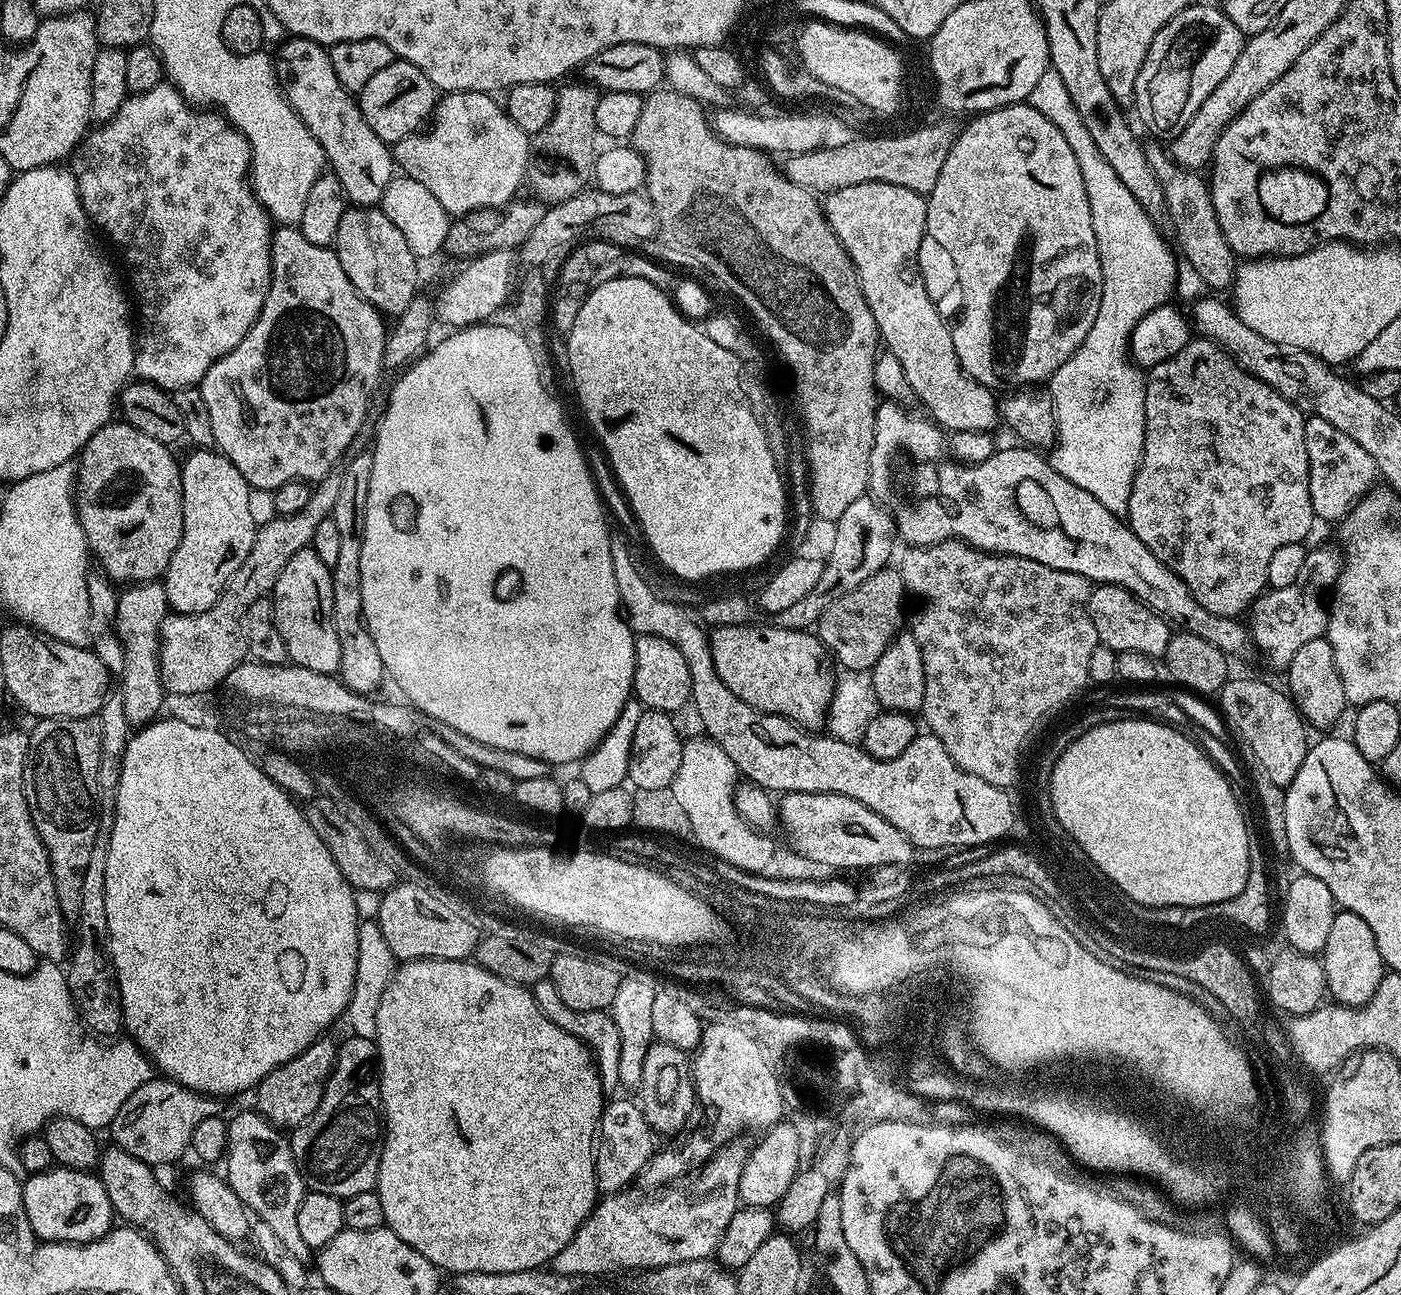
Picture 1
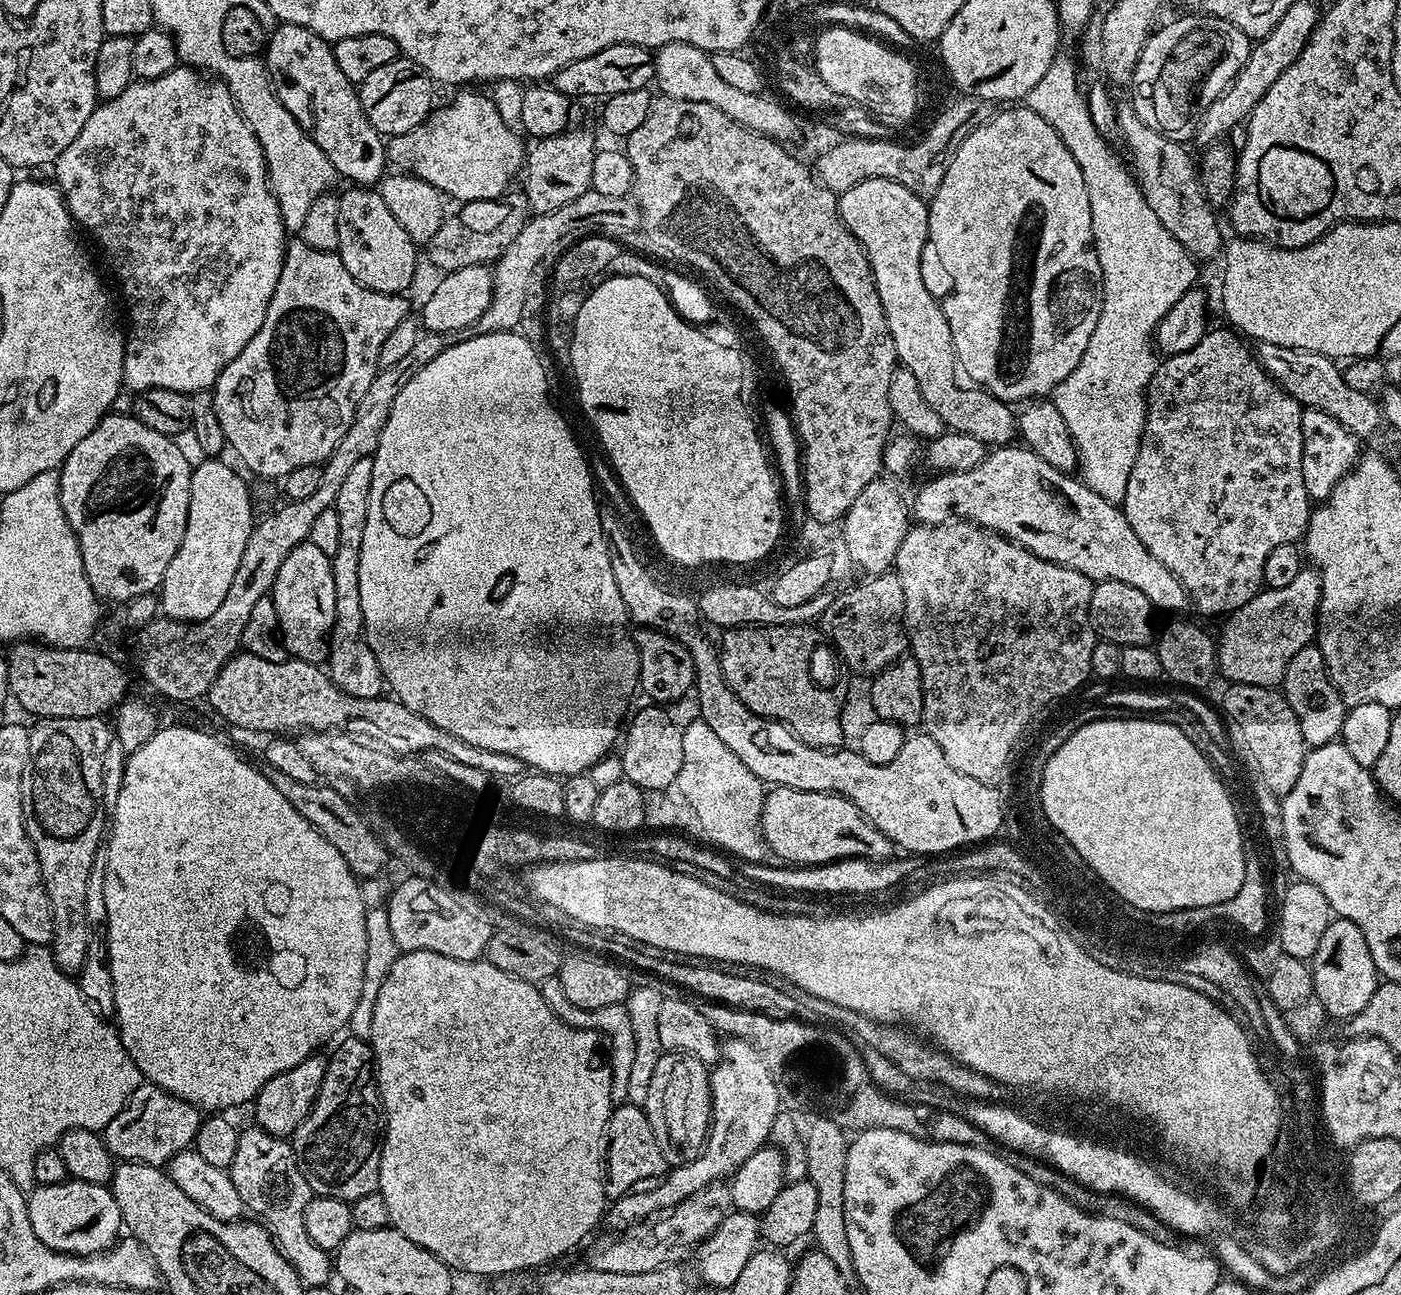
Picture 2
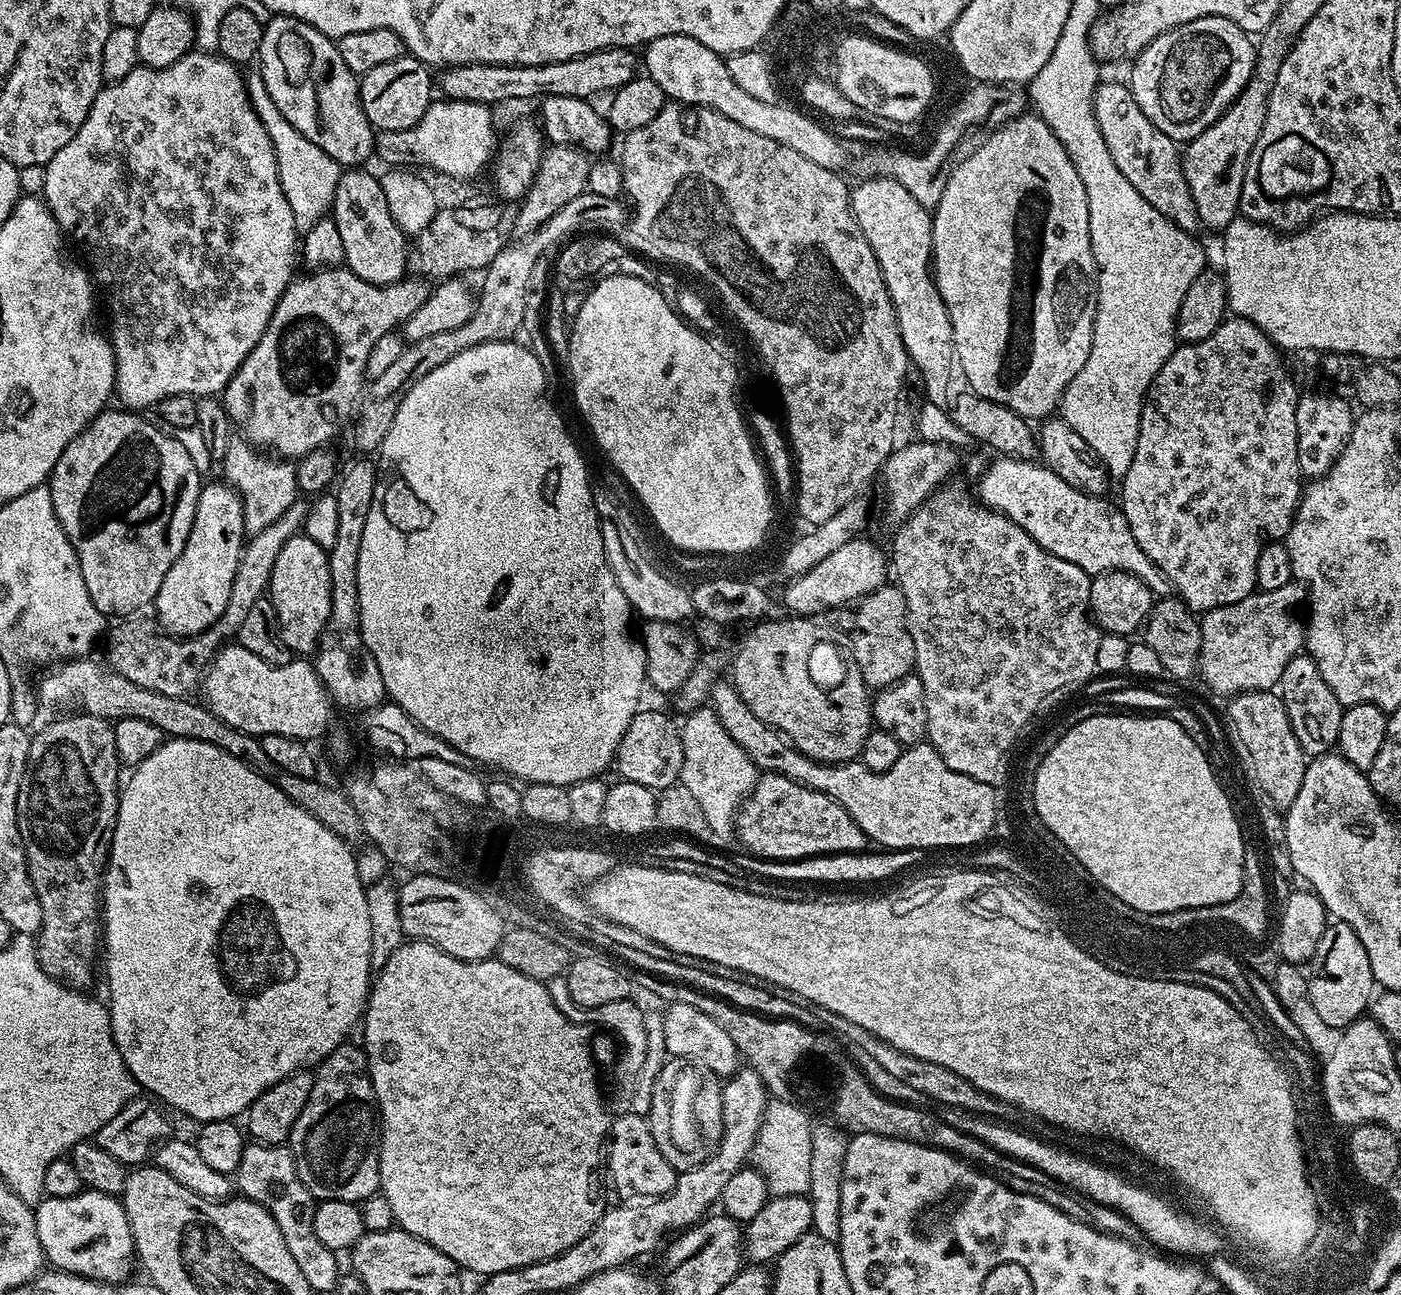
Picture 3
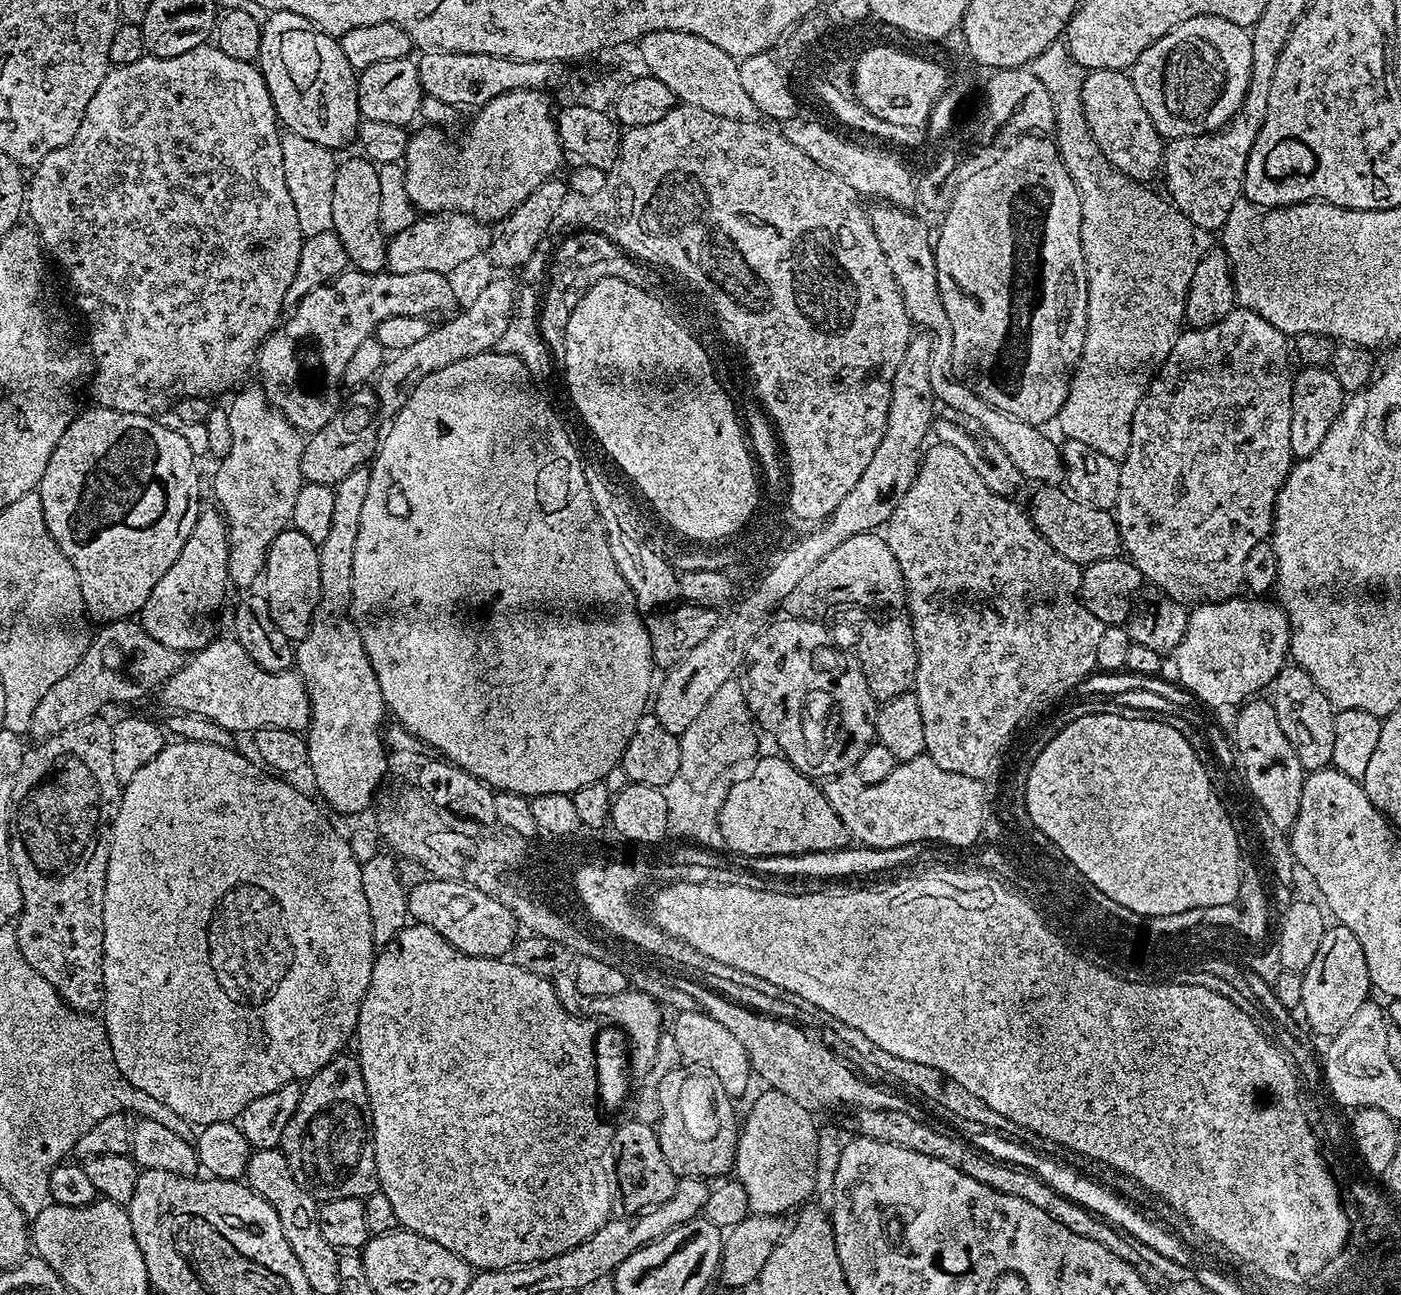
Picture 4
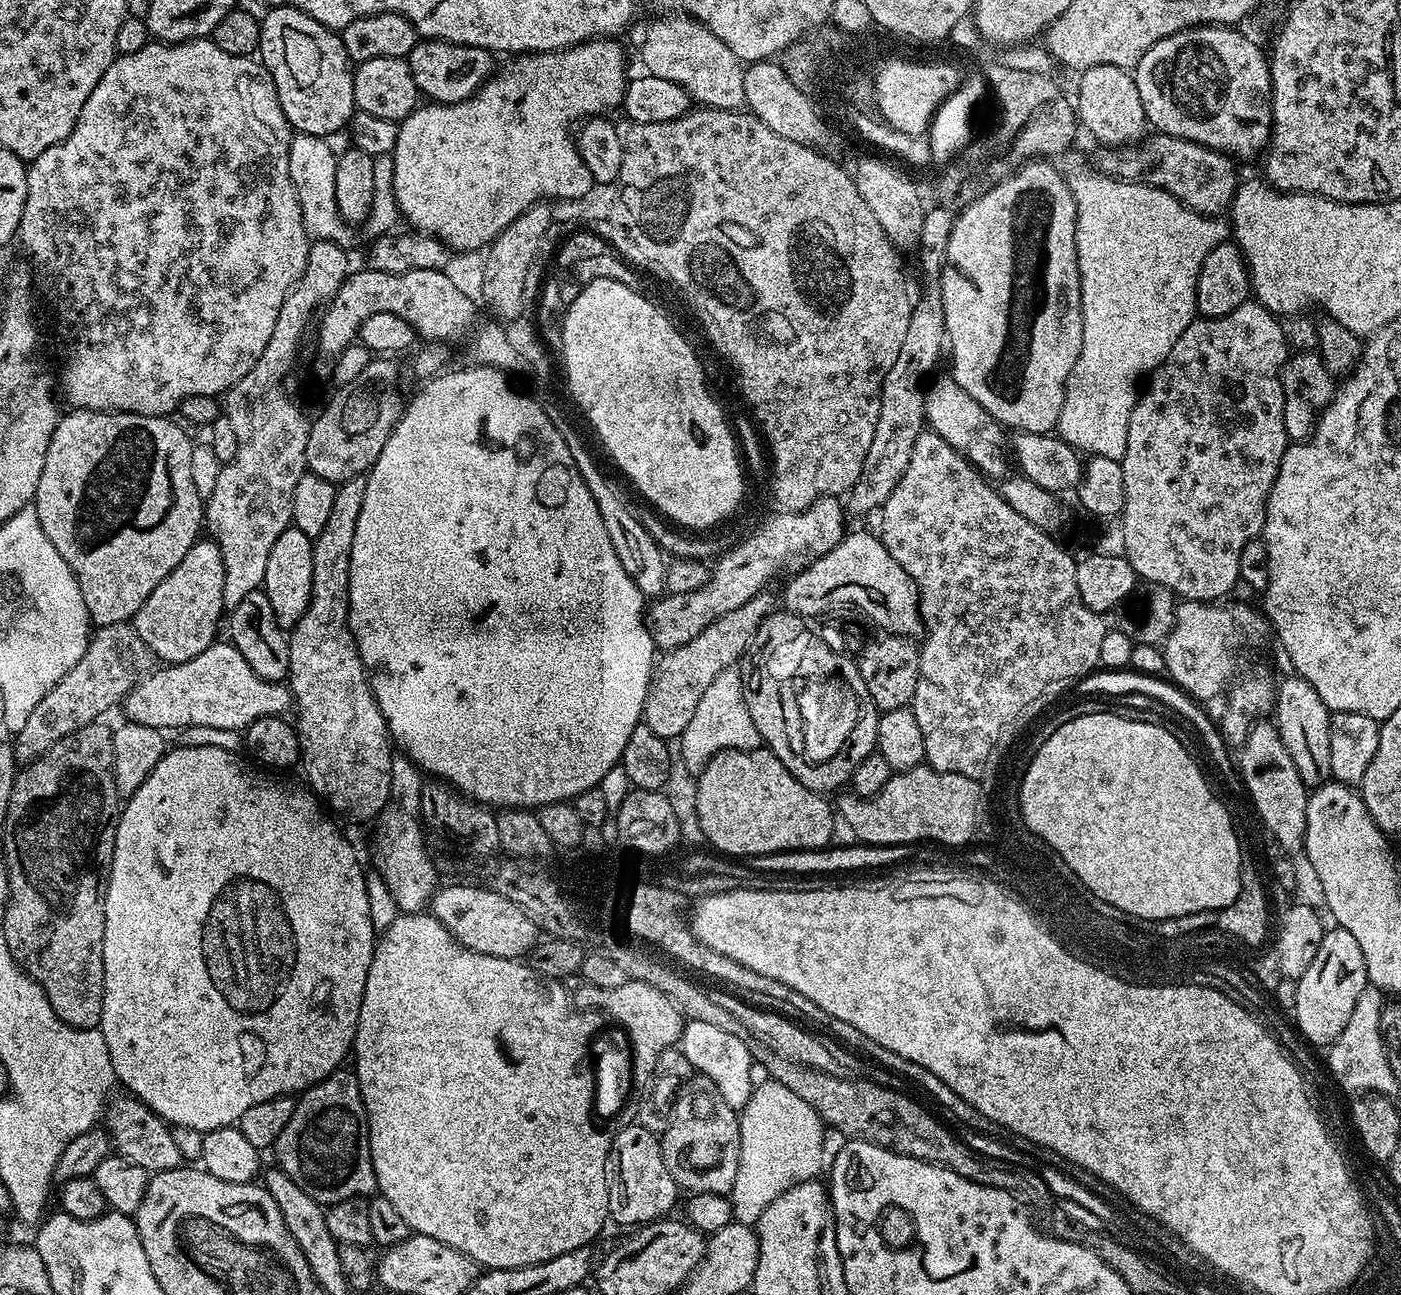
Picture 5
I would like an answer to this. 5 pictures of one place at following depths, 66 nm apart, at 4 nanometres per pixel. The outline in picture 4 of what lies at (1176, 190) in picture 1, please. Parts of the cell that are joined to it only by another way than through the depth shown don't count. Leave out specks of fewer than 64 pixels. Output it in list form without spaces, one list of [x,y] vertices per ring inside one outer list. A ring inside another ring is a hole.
[[[1094,68],[1084,77],[1080,91],[1086,122],[1094,142],[1106,154],[1106,158],[1122,174],[1137,182],[1152,182],[1164,166],[1165,137],[1154,126],[1146,106],[1142,106],[1138,91],[1127,71],[1119,68]]]

